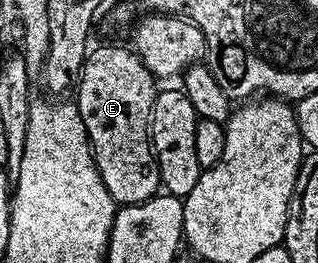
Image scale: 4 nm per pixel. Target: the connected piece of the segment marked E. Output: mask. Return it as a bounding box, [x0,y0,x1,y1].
[75,45,162,207]

